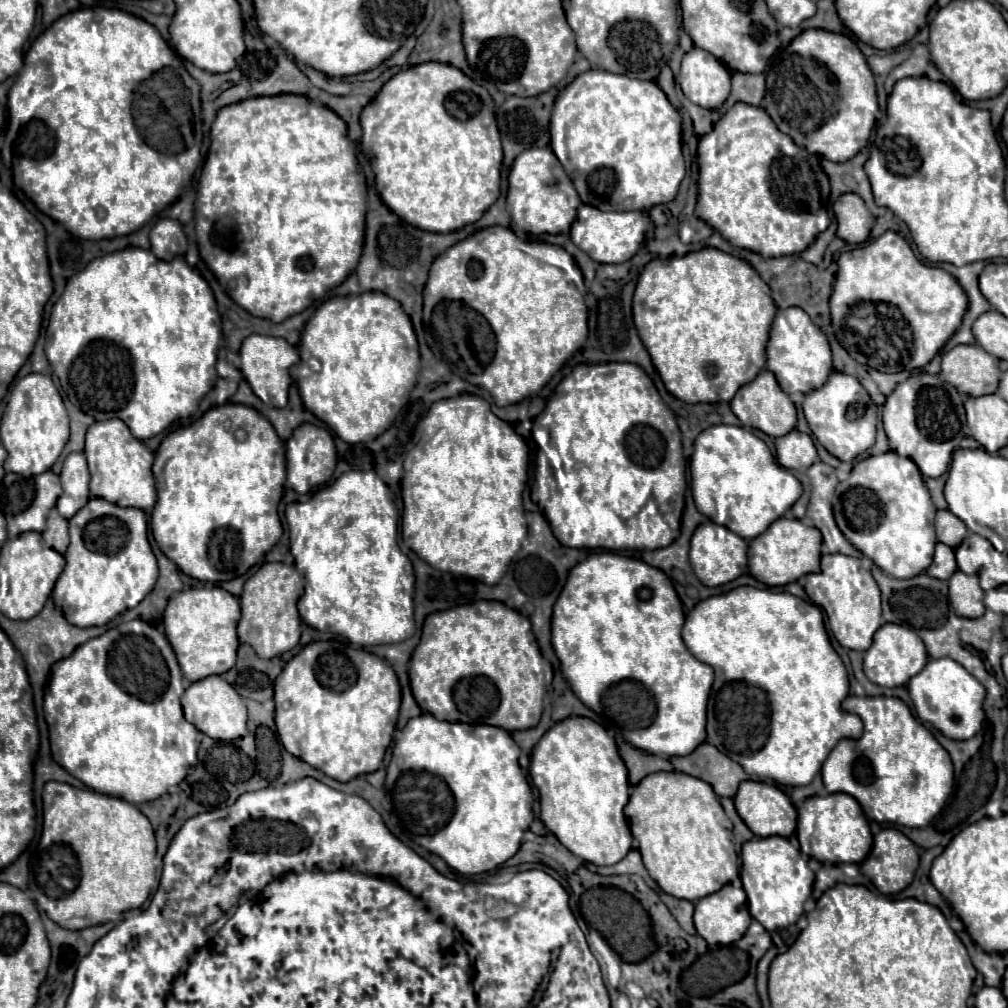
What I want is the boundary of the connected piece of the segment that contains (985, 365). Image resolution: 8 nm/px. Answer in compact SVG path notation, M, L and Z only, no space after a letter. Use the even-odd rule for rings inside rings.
M958 344L942 356L940 378L944 382L950 382L958 392L964 392L970 396L982 396L982 394L994 394L996 392L998 380L1000 380L1000 370L998 370L994 356L990 356L978 344Z

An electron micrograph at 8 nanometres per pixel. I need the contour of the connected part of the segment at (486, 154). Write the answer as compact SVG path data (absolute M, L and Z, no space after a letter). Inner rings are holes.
M424 62L418 66L412 66L408 70L400 70L396 76L392 76L382 90L376 94L376 98L362 110L360 114L360 126L362 126L362 137L360 145L362 152L369 159L374 176L376 176L376 190L384 204L398 214L404 222L416 224L420 230L430 230L430 232L454 232L460 230L466 224L476 222L500 196L500 166L503 161L503 150L496 118L494 118L494 102L486 88L478 86L474 80L470 80L462 70L450 66L450 64L440 64L440 62Z

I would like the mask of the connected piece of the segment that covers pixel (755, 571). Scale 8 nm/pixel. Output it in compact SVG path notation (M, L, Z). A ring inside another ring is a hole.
M778 518L768 530L756 536L748 546L748 570L766 586L784 586L796 582L800 576L818 570L822 534L816 528L804 526L796 518Z

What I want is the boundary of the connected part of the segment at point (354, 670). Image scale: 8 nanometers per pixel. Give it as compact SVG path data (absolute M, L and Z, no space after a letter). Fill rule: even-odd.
M336 640L310 642L282 670L274 682L276 730L284 748L296 758L308 762L326 776L348 782L360 774L378 770L392 734L400 708L400 684L390 664L362 648Z

